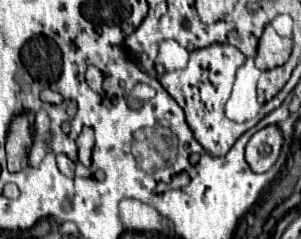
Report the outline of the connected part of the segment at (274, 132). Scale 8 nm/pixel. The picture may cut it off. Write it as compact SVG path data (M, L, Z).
M267 125L259 129L245 147L245 159L253 163L249 165L251 171L255 173L269 171L279 157L281 145L283 145L283 133L277 125Z

